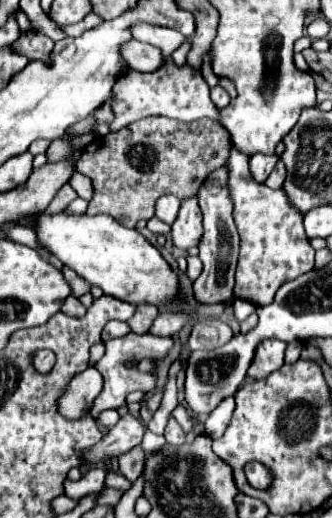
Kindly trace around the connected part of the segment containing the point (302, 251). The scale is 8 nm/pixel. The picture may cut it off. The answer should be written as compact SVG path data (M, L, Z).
M231 143L231 155L225 163L227 171L231 171L227 187L231 189L231 199L235 203L233 219L241 237L239 263L235 273L235 299L245 299L257 307L263 307L273 301L275 291L285 281L311 271L315 251L305 237L303 215L291 207L287 193L283 189L269 189L267 185L251 179L247 163L249 157L241 151L235 151L235 145Z

